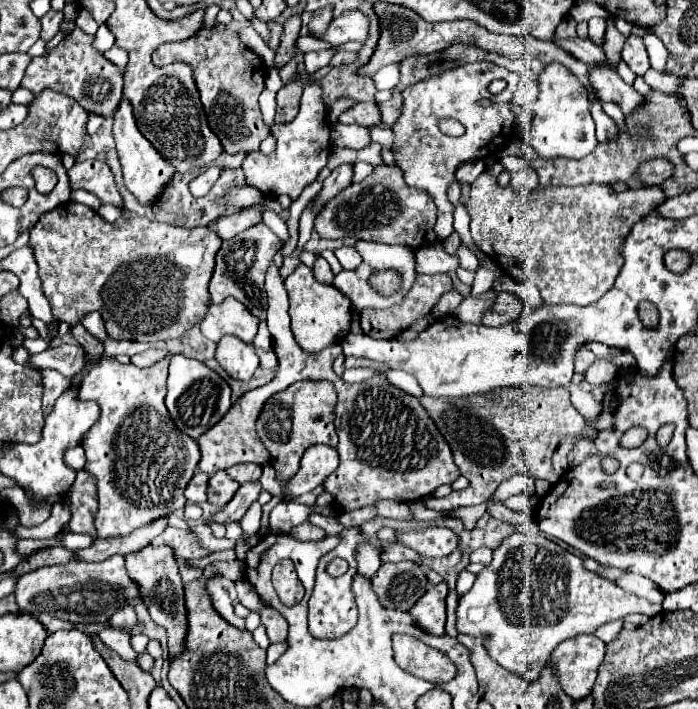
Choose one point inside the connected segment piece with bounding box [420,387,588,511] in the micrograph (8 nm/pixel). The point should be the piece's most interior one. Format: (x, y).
(512, 430)

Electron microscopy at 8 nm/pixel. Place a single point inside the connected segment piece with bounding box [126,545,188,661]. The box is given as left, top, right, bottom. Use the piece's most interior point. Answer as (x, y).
(154, 570)

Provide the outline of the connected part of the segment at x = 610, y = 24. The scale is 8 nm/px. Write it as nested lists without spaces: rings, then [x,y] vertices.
[[[608,17],[606,19],[606,37],[604,37],[604,51],[608,55],[608,63],[610,67],[616,67],[616,63],[620,61],[620,51],[622,51],[622,45],[626,41],[627,37],[624,37],[616,25],[614,25],[614,19]]]

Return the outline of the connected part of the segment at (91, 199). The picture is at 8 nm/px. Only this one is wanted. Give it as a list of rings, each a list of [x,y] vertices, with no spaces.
[[[85,190],[72,191],[70,201],[82,203],[88,207],[92,207],[94,211],[100,209],[100,201],[96,199],[96,196]]]

